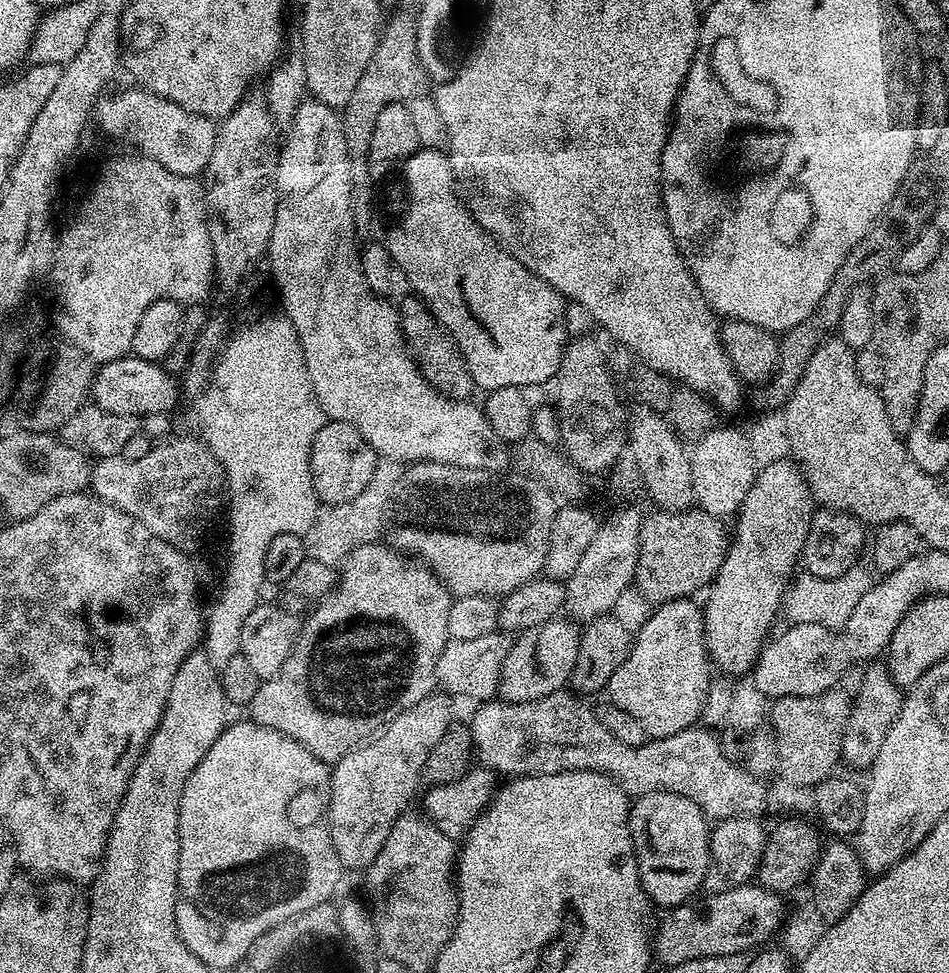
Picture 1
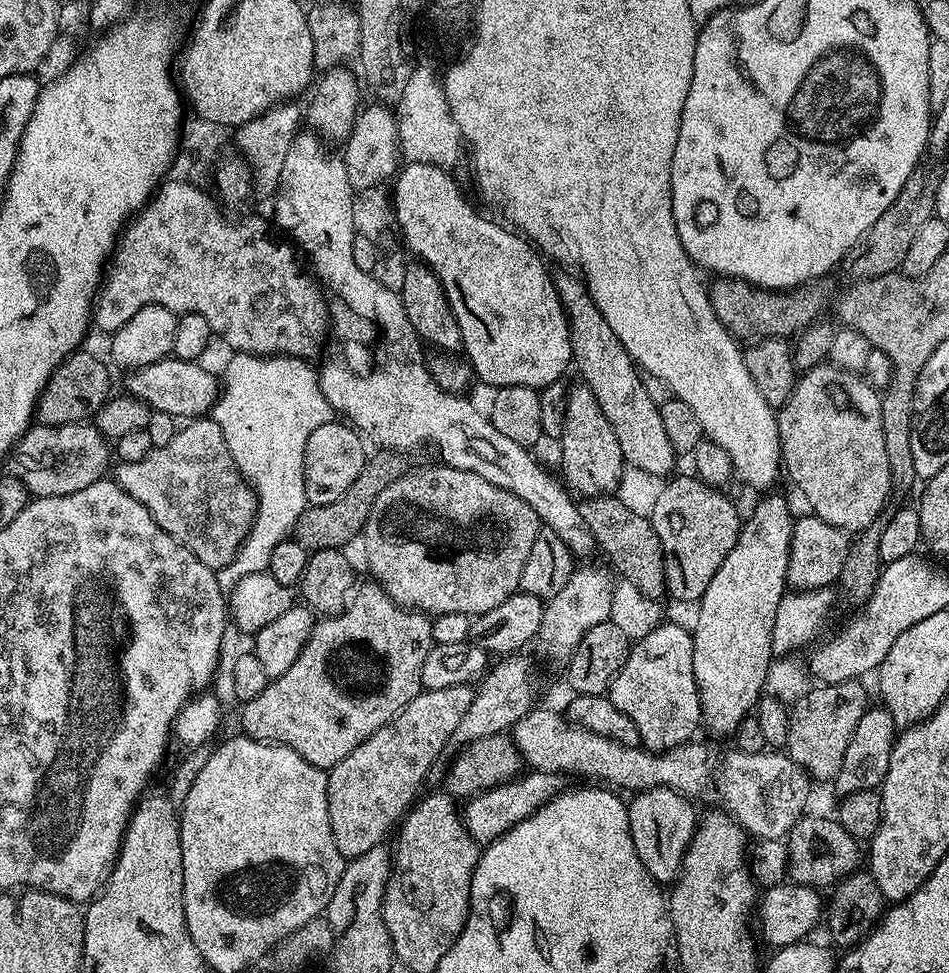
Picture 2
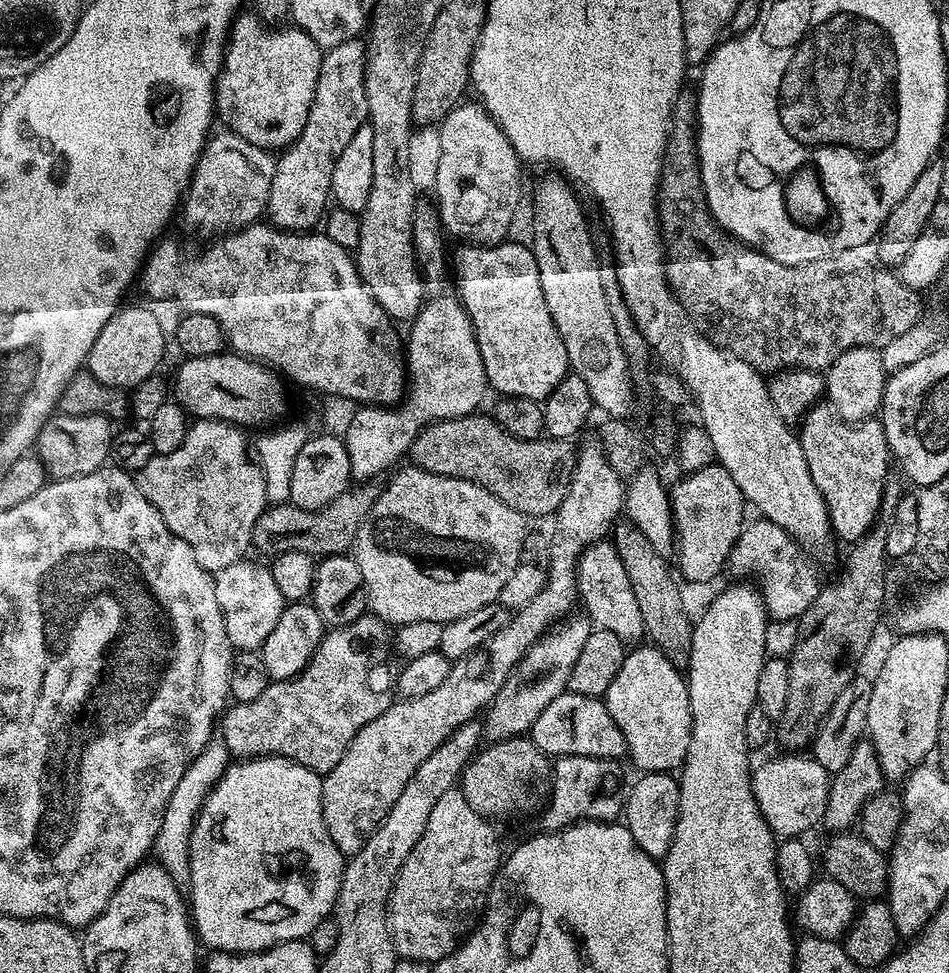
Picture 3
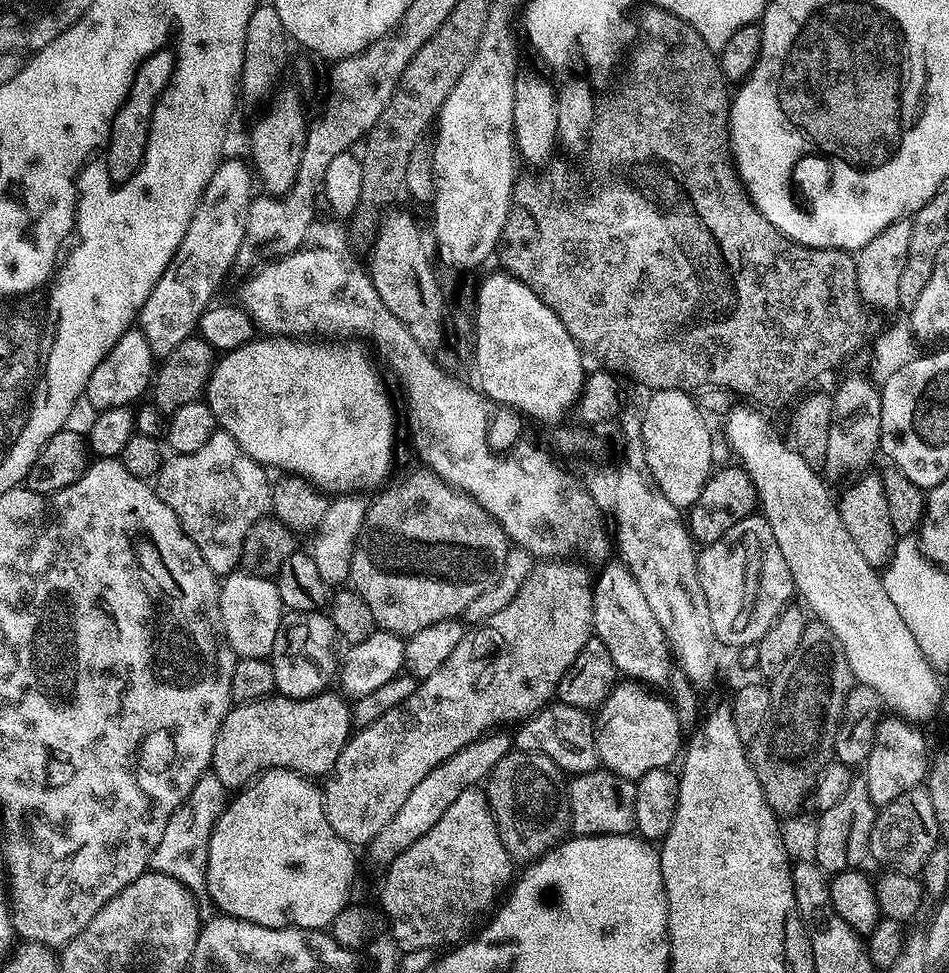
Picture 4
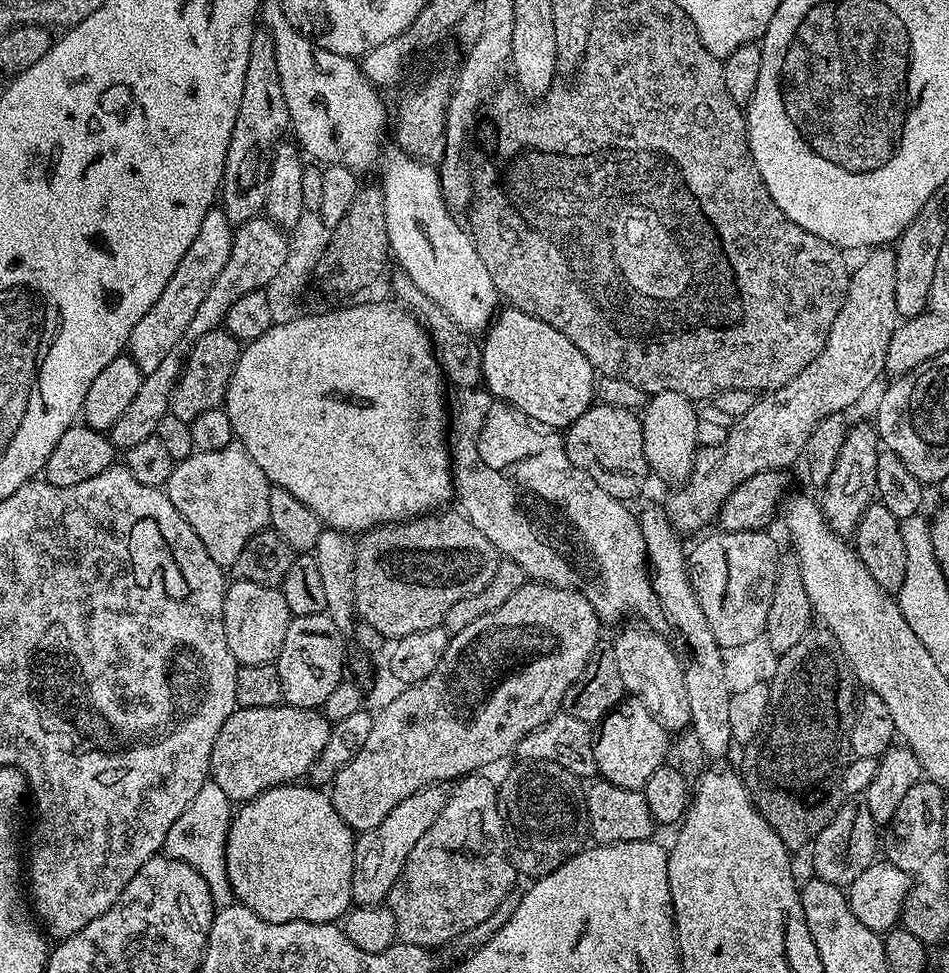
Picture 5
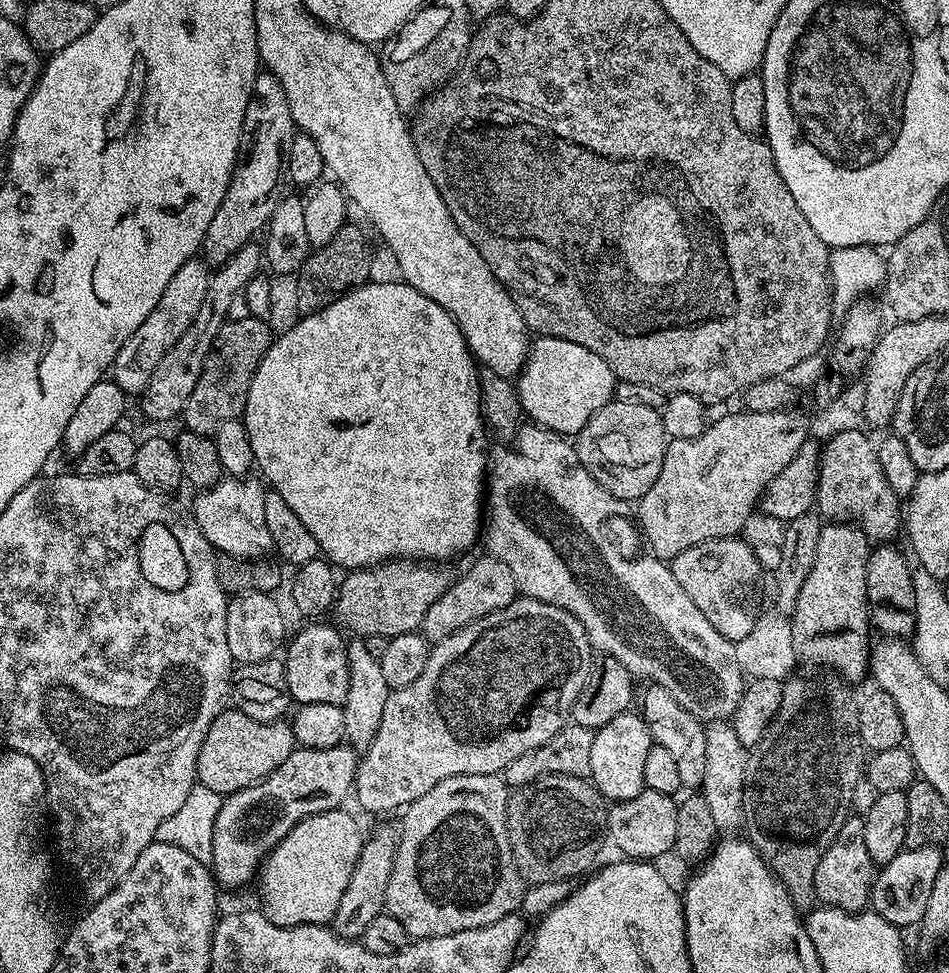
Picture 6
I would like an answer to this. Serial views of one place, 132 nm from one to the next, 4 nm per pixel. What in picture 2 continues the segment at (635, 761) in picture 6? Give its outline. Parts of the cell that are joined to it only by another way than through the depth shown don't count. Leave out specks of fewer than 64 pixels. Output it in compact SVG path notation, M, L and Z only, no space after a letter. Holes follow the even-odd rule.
M661 622L652 633L635 641L628 649L619 674L612 680L610 699L634 726L638 726L638 734L643 747L650 752L668 752L680 744L689 743L692 736L702 724L700 715L700 695L694 678L694 654L692 653L692 634L680 624Z

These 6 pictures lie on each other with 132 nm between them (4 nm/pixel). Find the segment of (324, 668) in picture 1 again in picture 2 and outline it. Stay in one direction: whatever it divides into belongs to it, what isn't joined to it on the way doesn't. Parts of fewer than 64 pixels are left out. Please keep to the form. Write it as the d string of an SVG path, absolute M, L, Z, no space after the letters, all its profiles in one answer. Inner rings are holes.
M367 583L353 591L343 610L317 619L294 666L290 666L286 674L269 679L266 690L239 709L243 735L251 740L262 740L265 744L292 748L316 768L331 770L335 764L342 762L342 758L346 758L346 754L362 746L370 734L390 723L422 691L422 662L434 643L432 620L425 613L394 603L379 584ZM379 647L408 649L384 657Z

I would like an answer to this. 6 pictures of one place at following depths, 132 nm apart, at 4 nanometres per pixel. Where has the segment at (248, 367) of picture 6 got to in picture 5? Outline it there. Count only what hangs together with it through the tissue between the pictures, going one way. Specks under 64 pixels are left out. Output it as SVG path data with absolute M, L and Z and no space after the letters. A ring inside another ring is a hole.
M223 327L210 330L210 334L202 334L202 338L193 341L184 357L184 369L172 391L171 415L190 422L198 418L198 414L206 414L206 410L221 407L241 351L241 341Z

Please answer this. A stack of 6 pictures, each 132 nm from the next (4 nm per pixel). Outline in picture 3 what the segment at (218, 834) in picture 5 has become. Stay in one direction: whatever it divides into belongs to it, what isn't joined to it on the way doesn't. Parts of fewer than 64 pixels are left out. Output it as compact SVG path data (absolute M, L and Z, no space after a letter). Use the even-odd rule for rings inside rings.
M213 738L208 745L190 762L186 774L174 786L174 794L170 794L170 802L166 802L166 814L162 814L162 826L158 830L156 847L154 849L155 863L160 864L175 880L177 885L184 886L188 883L190 874L190 834L196 825L198 814L204 809L206 798L211 794L212 788L220 780L221 774L228 768L230 753L226 742Z

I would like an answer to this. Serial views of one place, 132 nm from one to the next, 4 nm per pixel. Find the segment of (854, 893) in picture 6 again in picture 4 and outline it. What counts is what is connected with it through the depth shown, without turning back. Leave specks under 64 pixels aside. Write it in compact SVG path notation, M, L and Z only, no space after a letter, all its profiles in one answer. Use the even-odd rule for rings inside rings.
M853 775L850 786L837 804L830 810L819 813L817 819L817 856L815 861L825 873L851 872L861 867L863 860L869 859L870 830L874 830L878 806L870 798L870 790L866 790L863 775Z

